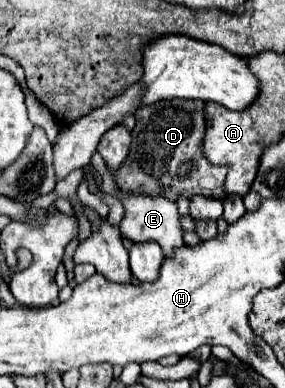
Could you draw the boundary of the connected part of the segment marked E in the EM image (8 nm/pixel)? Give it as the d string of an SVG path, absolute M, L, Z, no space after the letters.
M120 191L120 201L124 205L124 219L120 223L120 233L134 241L134 243L146 243L146 241L156 241L166 257L172 257L176 247L184 247L184 229L180 225L180 215L176 203L160 197L148 197L148 195L122 195Z

